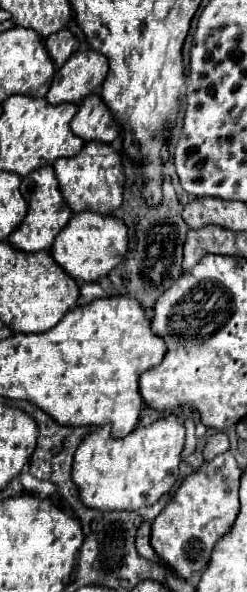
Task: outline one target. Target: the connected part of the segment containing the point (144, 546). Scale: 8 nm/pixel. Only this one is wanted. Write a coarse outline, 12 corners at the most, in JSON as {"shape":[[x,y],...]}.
{"shape":[[150,521],[136,535],[136,549],[144,559],[160,561],[150,545]]}

